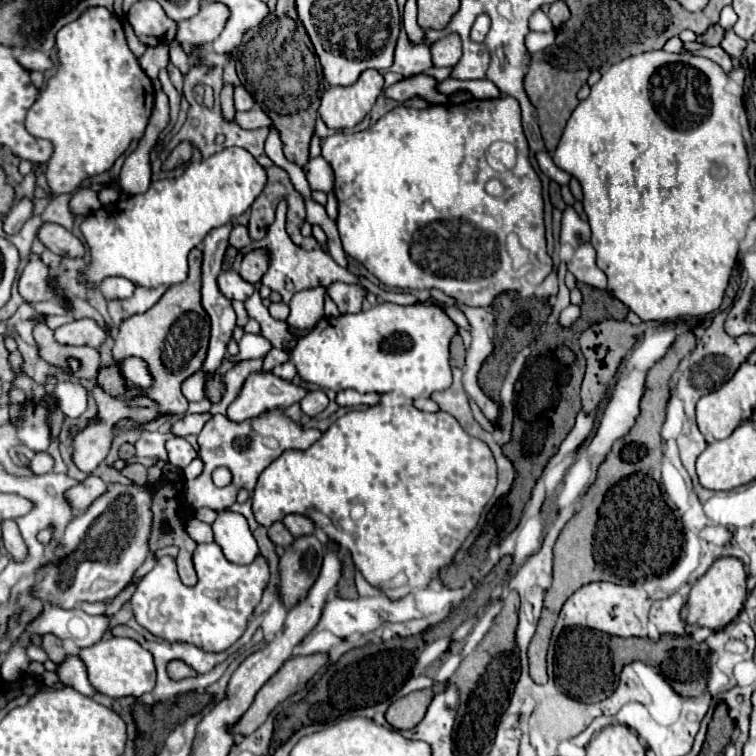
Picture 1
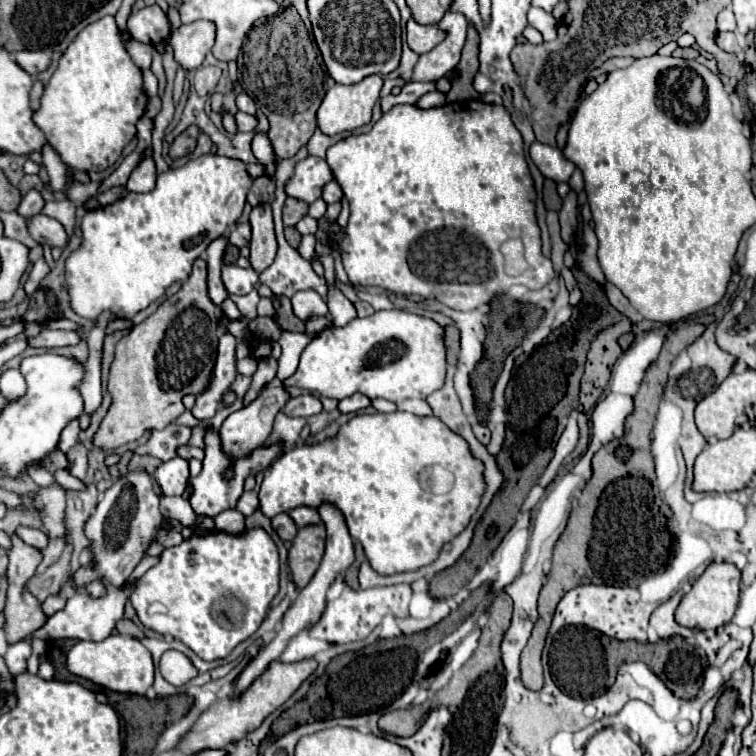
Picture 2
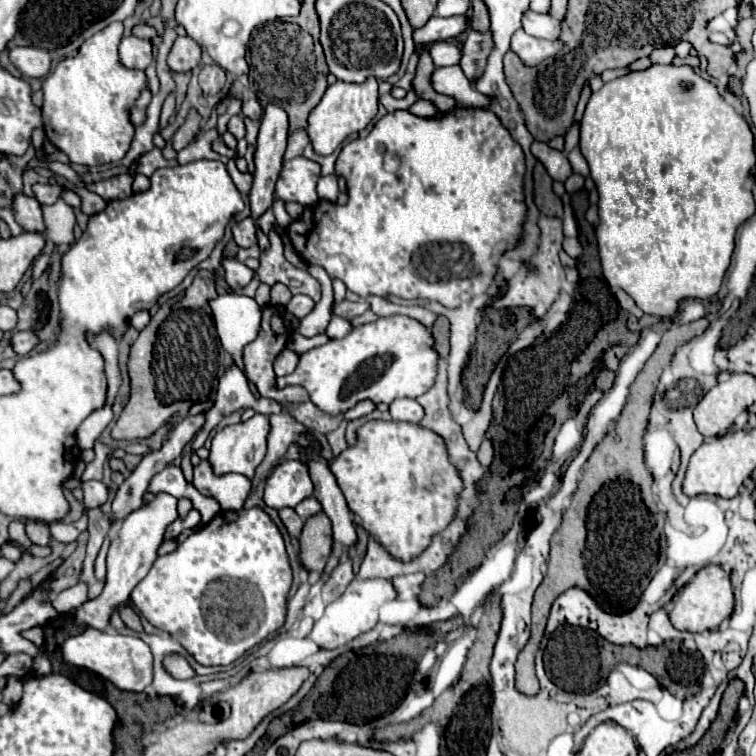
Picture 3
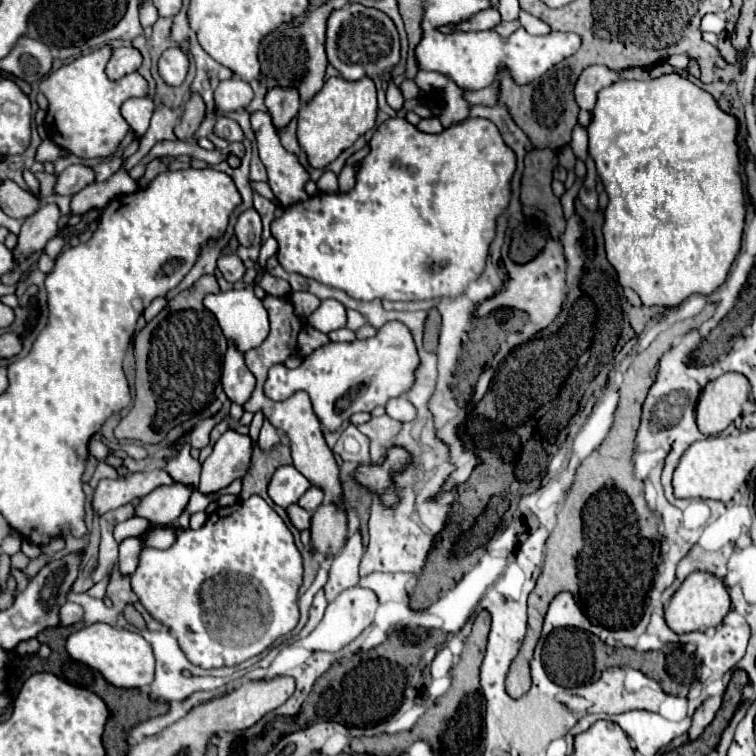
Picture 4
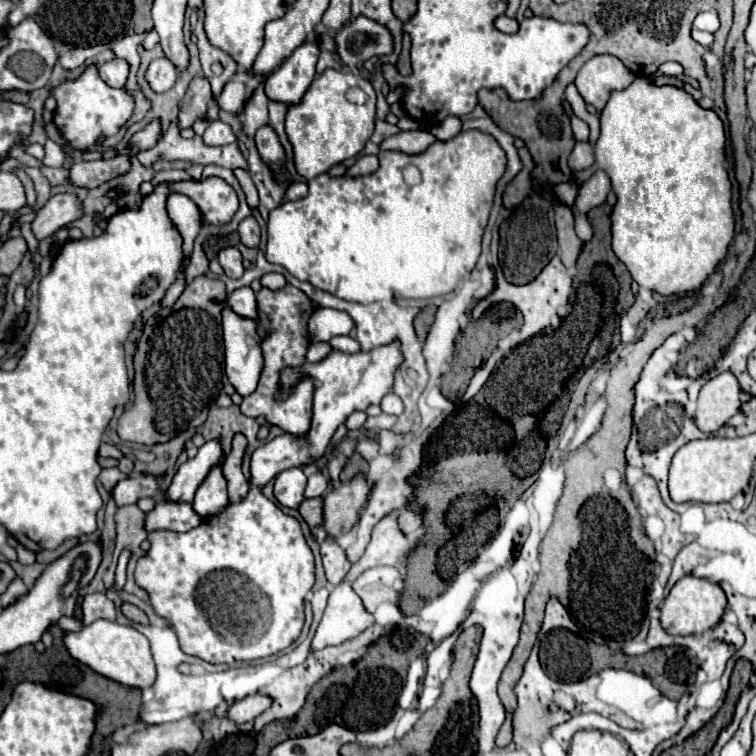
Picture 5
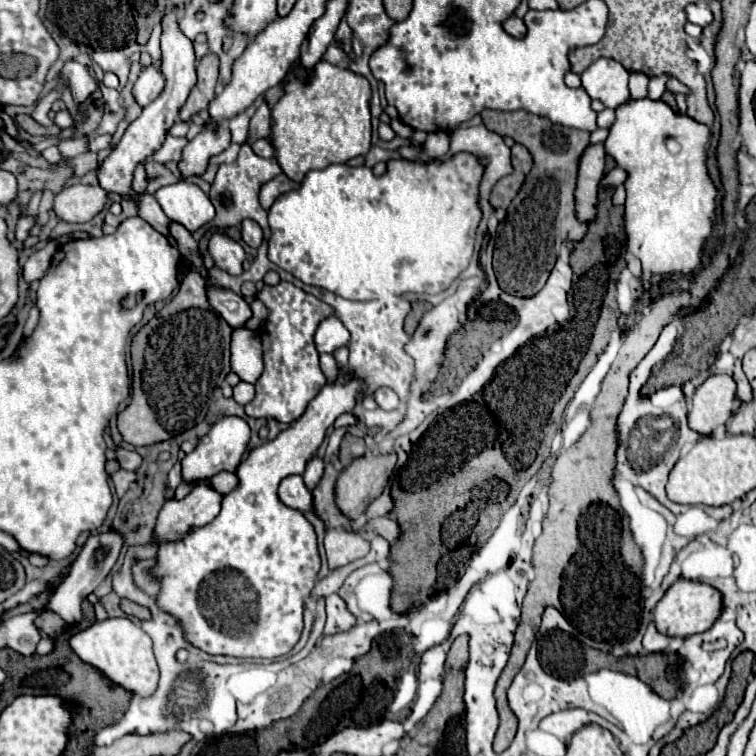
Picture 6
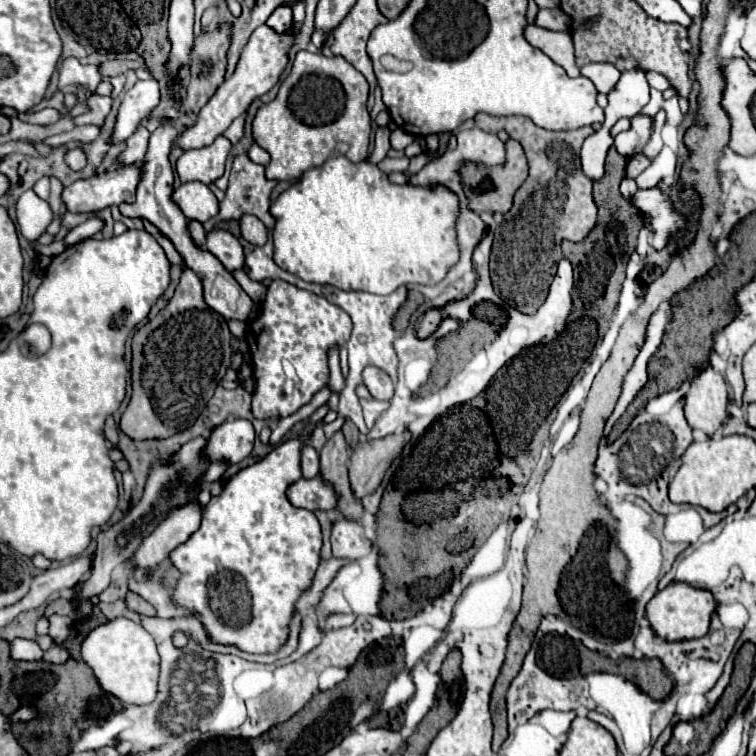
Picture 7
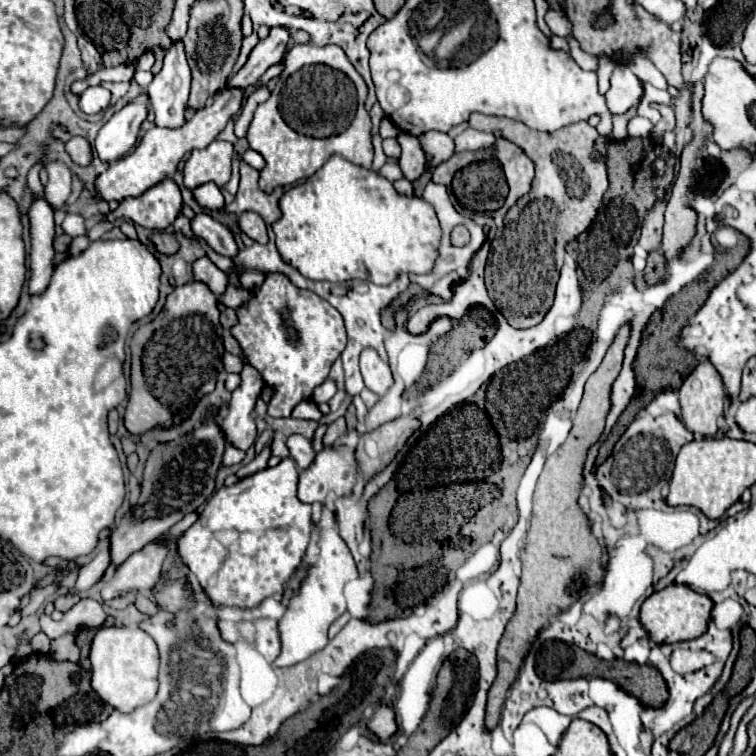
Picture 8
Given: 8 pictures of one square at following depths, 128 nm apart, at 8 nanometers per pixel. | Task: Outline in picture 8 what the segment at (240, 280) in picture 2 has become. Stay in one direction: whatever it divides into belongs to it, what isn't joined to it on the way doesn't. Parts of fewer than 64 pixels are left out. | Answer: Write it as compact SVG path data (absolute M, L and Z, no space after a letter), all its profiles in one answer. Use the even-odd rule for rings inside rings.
M204 212L192 220L192 232L202 240L206 240L208 246L222 256L234 258L238 254L238 246L232 232Z

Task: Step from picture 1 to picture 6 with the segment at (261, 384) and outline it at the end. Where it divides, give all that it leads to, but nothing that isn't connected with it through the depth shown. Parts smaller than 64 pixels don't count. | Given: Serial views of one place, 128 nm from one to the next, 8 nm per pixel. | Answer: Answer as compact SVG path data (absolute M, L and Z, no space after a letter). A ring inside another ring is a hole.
M198 484L184 500L166 500L158 514L154 534L160 540L178 540L192 526L204 526L220 514L222 494L210 484Z

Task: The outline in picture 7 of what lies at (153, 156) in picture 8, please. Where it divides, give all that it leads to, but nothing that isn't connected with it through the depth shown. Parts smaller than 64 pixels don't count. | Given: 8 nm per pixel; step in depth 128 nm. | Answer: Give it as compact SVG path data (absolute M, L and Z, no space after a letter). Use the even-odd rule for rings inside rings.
M262 24L260 28L256 28L248 40L248 44L244 46L242 50L242 56L238 60L238 66L236 66L236 72L222 82L222 86L216 90L216 94L208 100L208 104L200 110L198 114L198 120L194 126L186 128L178 138L176 138L176 144L182 148L182 150L188 150L188 148L202 148L202 146L208 146L214 142L216 136L220 136L230 124L234 118L242 116L248 106L260 98L262 94L266 94L282 76L284 68L288 66L288 52L290 48L294 46L294 40L296 40L296 30L294 26L288 28L288 32L272 32L272 28L268 28L266 24ZM142 162L138 164L132 164L132 166L124 166L116 172L106 172L106 174L100 174L100 176L92 176L92 178L86 178L86 180L76 180L72 186L66 186L64 192L62 192L62 202L66 204L66 210L68 212L98 212L98 210L104 210L108 206L118 206L120 202L128 202L132 204L132 200L136 200L136 186L138 186L138 180L140 180L140 166Z

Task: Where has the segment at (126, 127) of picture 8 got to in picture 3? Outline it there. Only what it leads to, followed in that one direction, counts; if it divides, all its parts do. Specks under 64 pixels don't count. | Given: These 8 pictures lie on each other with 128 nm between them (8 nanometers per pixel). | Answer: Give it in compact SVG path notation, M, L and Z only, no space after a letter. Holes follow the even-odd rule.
M178 36L170 54L168 54L168 66L172 72L190 72L200 64L202 48L192 40L190 36Z

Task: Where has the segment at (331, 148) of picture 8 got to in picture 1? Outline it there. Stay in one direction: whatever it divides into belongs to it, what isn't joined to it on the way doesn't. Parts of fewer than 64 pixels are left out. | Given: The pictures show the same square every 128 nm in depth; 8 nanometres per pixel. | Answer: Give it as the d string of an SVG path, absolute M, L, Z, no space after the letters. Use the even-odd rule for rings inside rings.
M364 70L352 86L336 86L322 94L318 114L328 128L354 128L382 94L384 78L378 70Z

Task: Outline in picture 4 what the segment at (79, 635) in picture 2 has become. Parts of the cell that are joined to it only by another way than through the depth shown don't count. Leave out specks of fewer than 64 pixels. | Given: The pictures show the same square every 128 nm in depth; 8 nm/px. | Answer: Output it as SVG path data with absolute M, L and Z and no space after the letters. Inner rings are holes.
M172 484L172 486L156 488L154 492L150 492L148 496L140 500L140 504L134 508L134 516L148 520L150 524L146 530L148 534L150 530L162 524L176 522L190 500L190 494L192 494L192 488L188 488L186 484ZM144 536L124 538L118 546L118 572L122 576L132 576L136 572L136 564L140 562L140 552L146 548Z

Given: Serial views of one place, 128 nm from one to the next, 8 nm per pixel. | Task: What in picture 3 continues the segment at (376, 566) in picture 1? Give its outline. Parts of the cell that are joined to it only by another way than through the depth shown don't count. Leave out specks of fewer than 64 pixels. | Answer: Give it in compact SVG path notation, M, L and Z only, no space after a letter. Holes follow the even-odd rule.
M366 422L356 430L356 444L334 456L330 470L336 476L350 512L354 514L354 524L362 526L374 540L380 540L380 544L384 544L392 556L400 556L400 560L420 556L420 552L428 548L428 540L452 524L452 516L456 516L456 500L464 490L460 472L450 462L448 444L444 444L444 440L440 440L440 436L430 428L408 422ZM284 460L274 468L266 480L264 502L270 508L294 508L304 498L312 496L314 484L310 480L308 464L302 460Z

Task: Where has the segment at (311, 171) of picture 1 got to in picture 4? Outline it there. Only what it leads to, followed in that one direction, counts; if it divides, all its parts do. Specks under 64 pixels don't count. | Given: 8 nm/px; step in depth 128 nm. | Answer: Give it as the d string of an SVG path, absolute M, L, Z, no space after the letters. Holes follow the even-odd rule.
M252 112L250 114L250 122L252 122L252 130L256 134L256 140L258 140L258 152L260 152L260 160L264 162L266 170L268 170L268 184L272 188L272 192L276 194L276 198L284 204L284 208L296 204L296 202L304 202L308 200L310 196L306 194L304 186L306 182L310 182L310 174L308 170L298 162L298 158L290 152L286 152L280 144L280 138L276 136L276 130L272 126L272 118L268 112Z

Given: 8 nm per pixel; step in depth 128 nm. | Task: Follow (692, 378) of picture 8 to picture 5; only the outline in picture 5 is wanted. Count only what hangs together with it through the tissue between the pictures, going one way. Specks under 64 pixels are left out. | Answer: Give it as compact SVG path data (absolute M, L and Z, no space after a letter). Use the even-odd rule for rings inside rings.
M724 372L708 380L698 396L698 410L696 410L696 426L704 434L714 434L720 430L742 406L740 400L740 384L732 372Z

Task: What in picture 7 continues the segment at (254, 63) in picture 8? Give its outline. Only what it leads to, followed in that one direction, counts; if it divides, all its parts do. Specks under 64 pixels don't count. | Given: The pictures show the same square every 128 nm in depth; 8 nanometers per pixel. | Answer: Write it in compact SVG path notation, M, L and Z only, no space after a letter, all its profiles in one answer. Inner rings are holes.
M282 4L280 8L276 8L276 12L272 12L272 16L266 22L270 28L274 28L276 32L284 32L290 28L292 24L292 8L288 8L288 4Z

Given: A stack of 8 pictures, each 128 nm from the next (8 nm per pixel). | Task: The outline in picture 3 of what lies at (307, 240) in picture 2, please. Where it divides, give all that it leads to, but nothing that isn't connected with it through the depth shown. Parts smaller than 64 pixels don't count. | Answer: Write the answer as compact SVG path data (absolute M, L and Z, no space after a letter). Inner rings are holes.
M310 264L308 272L322 284L322 300L320 300L320 304L314 306L314 310L308 316L304 316L300 320L298 332L304 336L314 336L314 334L324 332L328 322L330 322L330 316L332 316L330 308L334 302L334 292L332 292L332 278L328 276L328 272L324 272L324 268Z

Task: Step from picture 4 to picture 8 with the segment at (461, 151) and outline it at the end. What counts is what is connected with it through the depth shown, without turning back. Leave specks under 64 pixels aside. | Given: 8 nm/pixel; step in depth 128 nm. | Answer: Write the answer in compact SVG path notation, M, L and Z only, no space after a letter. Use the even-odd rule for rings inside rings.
M330 156L328 162L318 172L314 172L306 182L284 192L284 196L280 198L280 212L282 212L280 220L276 224L272 224L274 234L276 234L276 248L282 256L282 260L286 264L292 264L304 278L328 280L328 282L344 282L344 280L360 278L360 280L372 280L372 284L392 284L392 280L396 280L396 276L400 276L400 274L430 274L436 264L442 232L440 232L440 222L436 220L436 212L432 212L432 204L428 204L424 198L418 198L418 196L398 194L390 180L386 180L384 176L380 176L378 172L374 172L370 168L356 166L348 160L344 160L342 156Z

